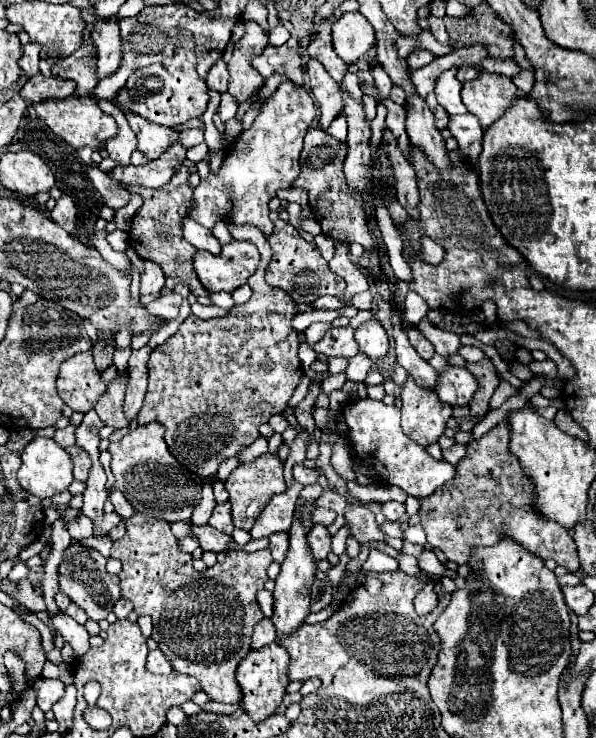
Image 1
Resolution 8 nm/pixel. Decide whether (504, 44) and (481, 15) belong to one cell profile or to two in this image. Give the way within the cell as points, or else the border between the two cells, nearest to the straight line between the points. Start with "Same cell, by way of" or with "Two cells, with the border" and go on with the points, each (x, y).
Same cell, by way of (486, 34)

